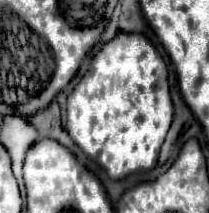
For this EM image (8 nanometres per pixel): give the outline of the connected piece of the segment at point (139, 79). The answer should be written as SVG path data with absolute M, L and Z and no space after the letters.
M119 33L91 59L91 71L67 97L67 131L111 179L157 165L159 149L173 119L167 67L157 49L141 35Z

